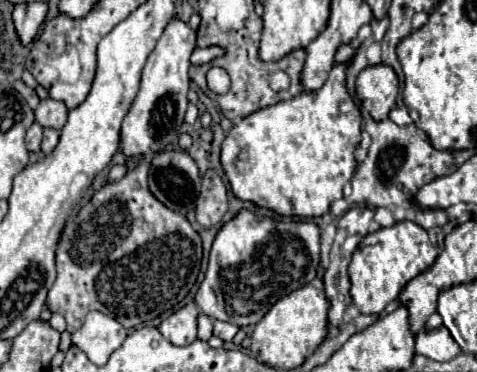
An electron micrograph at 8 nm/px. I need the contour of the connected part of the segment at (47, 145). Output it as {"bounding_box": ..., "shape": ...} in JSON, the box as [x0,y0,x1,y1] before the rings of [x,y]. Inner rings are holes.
{"bounding_box":[42,128,60,154],"shape":[[[44,128],[44,138],[42,138],[42,152],[44,152],[44,154],[50,154],[50,152],[56,148],[58,136],[60,136],[58,130],[54,130],[54,128]]]}

